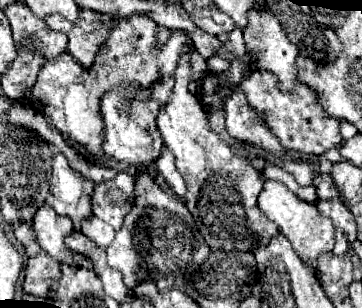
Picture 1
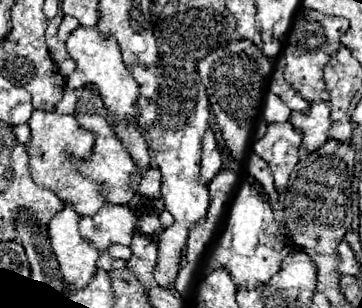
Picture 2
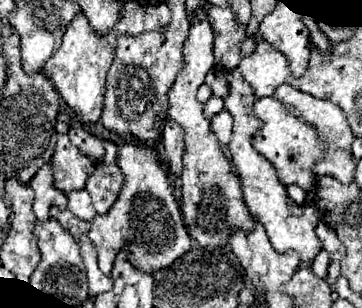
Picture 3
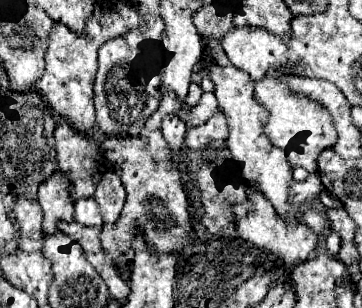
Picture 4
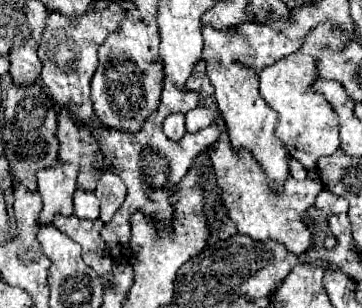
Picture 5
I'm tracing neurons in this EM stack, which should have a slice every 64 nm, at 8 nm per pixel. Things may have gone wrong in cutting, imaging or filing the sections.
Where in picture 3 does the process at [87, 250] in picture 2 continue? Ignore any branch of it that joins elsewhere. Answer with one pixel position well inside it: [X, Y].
[283, 30]

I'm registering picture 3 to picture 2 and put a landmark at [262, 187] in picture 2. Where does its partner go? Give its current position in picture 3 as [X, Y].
[78, 131]

